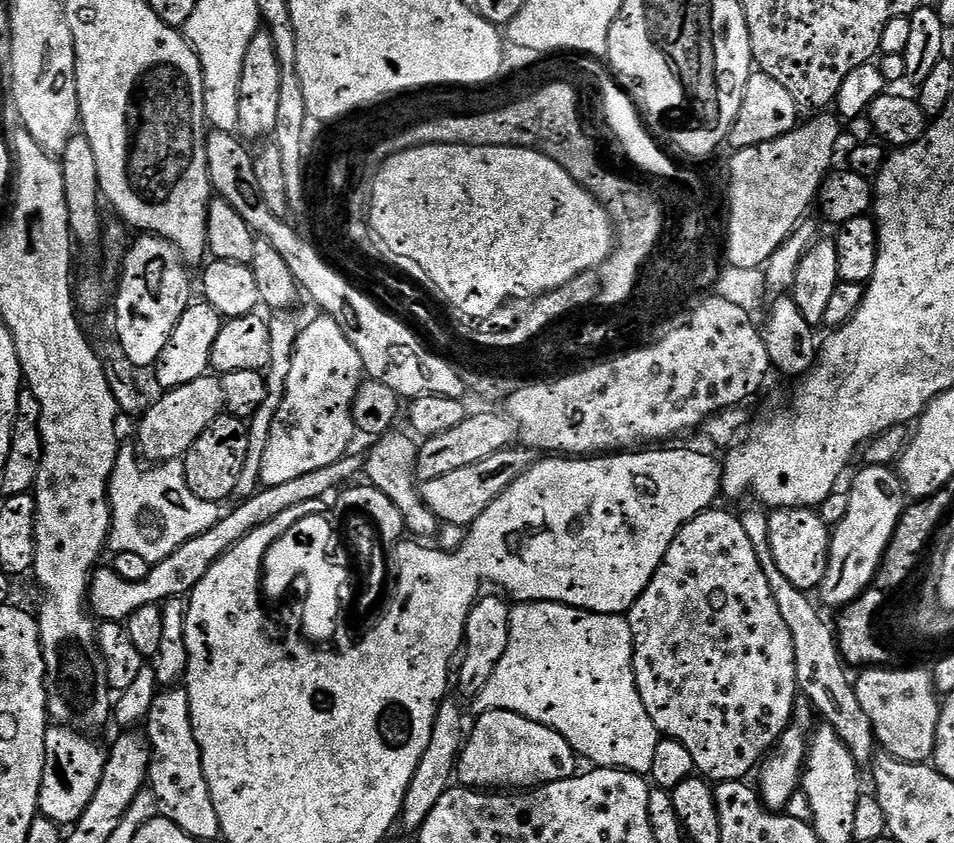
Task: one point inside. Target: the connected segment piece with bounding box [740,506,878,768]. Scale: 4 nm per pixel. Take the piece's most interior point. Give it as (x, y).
(821, 676)

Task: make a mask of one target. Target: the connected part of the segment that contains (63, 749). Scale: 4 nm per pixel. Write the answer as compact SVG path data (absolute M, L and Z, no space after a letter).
M49 727L39 815L50 818L61 826L71 826L78 822L78 818L82 818L86 806L90 806L90 798L94 798L94 790L98 790L98 782L102 782L106 759L105 749L100 749L92 740L95 739L91 735L77 732L74 728Z

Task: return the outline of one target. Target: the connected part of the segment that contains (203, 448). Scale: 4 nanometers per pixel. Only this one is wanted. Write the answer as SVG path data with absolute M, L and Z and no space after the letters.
M222 414L202 430L200 437L190 446L190 450L182 457L186 482L198 498L210 500L213 502L224 502L224 499L235 493L238 486L238 477L242 475L242 466L246 466L246 454L250 450L250 438L248 437L248 424L239 416L230 416Z

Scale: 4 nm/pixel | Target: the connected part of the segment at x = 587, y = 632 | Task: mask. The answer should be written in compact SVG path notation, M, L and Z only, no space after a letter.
M539 600L533 604L517 603L510 614L510 642L506 642L506 654L502 654L502 662L498 662L490 682L486 682L486 686L480 691L479 697L475 701L475 704L477 703L475 711L477 713L493 712L494 710L517 712L542 726L552 728L558 734L562 734L562 738L566 738L566 742L570 742L577 757L584 759L585 756L590 762L589 765L598 768L620 768L624 772L637 774L651 773L654 766L654 746L658 746L662 737L660 731L654 726L650 714L646 714L646 706L642 706L642 694L638 694L636 675L632 665L632 638L632 631L623 615L607 616L545 600Z

